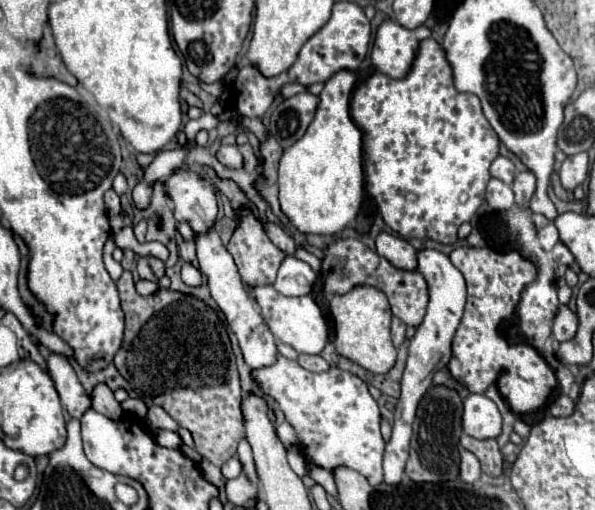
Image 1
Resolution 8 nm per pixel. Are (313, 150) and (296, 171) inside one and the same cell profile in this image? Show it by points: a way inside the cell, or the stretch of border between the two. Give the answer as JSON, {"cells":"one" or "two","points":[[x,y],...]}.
{"cells":"one","points":[[312,162],[297,172]]}

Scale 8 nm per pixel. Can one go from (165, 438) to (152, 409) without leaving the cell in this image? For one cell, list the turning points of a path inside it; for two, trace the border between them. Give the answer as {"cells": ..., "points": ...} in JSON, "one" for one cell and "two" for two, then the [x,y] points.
{"cells":"two","points":[[158,429],[170,430],[171,432],[177,433]]}

